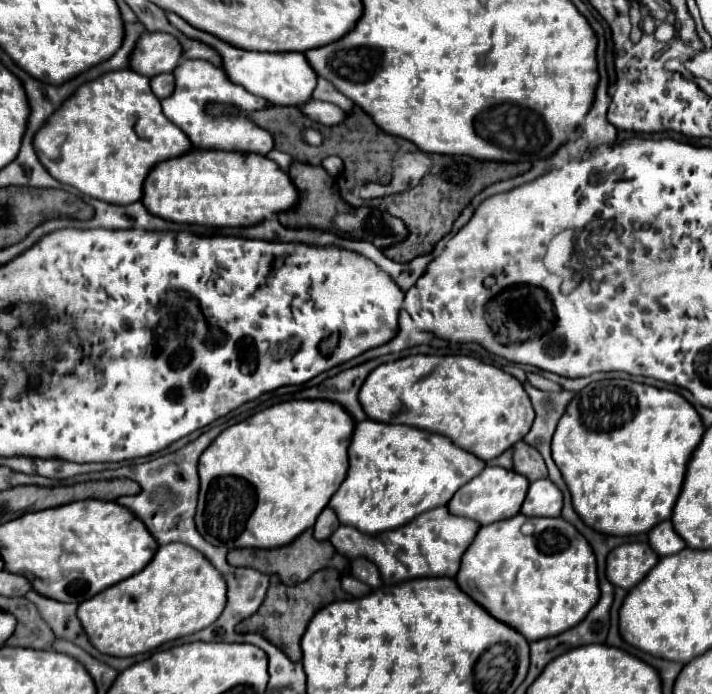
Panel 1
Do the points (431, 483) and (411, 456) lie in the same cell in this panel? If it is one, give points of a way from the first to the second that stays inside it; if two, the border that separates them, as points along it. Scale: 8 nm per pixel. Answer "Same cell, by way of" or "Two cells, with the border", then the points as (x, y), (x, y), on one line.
Same cell, by way of (429, 486)

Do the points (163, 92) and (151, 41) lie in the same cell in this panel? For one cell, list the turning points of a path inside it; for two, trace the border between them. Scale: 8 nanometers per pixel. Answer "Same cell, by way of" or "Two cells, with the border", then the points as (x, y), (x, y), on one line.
Two cells, with the border (151, 79), (154, 78), (154, 76), (159, 76), (160, 74), (173, 73)

